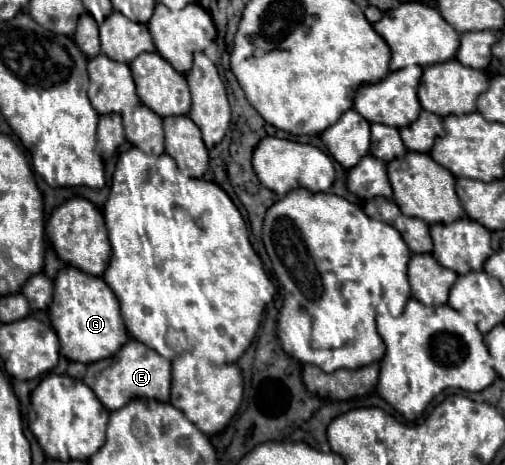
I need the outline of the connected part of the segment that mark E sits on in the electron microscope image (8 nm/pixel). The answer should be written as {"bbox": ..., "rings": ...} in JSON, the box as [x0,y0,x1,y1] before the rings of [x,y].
{"bbox":[84,338,172,410],"rings":[[[132,338],[114,356],[88,364],[88,372],[84,376],[84,382],[96,392],[98,400],[108,410],[118,410],[124,404],[128,404],[128,400],[132,400],[132,398],[152,398],[152,400],[168,402],[168,398],[170,398],[170,372],[172,372],[170,360],[166,360],[164,356],[160,356],[158,352],[148,348],[146,344]]]}

